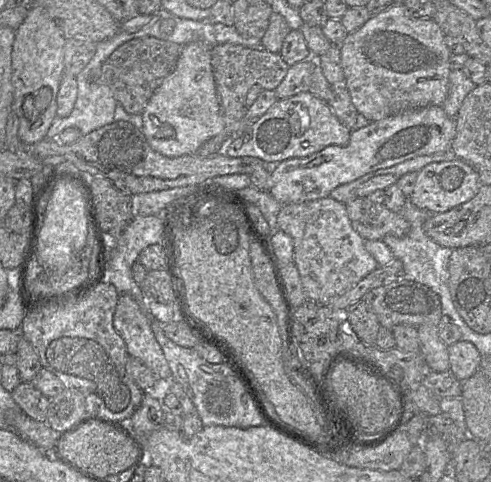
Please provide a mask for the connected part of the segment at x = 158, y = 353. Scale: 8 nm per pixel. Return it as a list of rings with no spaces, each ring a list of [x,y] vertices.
[[[120,294],[113,317],[113,325],[118,334],[123,338],[129,356],[141,360],[155,374],[158,379],[158,389],[164,387],[165,380],[172,379],[172,372],[155,338],[151,327],[151,318],[148,314],[141,309],[132,297]]]

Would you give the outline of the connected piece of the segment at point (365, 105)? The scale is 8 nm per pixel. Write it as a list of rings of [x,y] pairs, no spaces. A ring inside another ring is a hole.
[[[392,4],[372,16],[363,26],[346,35],[341,43],[341,65],[344,86],[357,111],[371,122],[403,113],[410,109],[442,106],[449,94],[449,58],[445,34],[433,19],[412,16],[403,4]]]

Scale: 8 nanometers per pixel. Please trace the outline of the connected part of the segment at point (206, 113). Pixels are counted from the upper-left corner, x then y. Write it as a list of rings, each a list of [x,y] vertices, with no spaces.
[[[190,42],[184,45],[175,69],[155,90],[143,112],[142,132],[149,145],[156,152],[167,157],[193,155],[210,138],[225,128],[225,119],[219,104],[211,65],[211,47],[202,42]]]

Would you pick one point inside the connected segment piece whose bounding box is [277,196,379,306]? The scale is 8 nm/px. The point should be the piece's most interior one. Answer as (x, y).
(330, 256)

